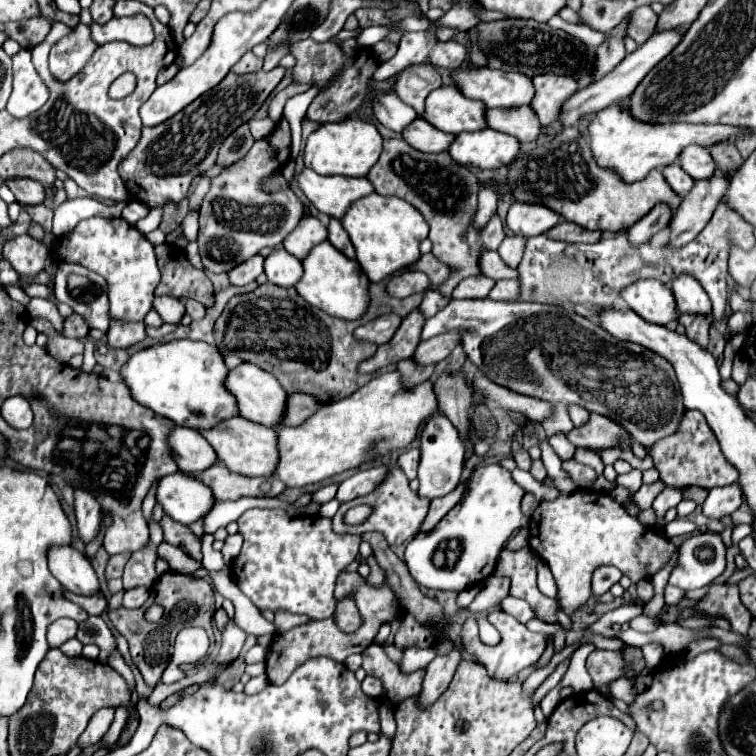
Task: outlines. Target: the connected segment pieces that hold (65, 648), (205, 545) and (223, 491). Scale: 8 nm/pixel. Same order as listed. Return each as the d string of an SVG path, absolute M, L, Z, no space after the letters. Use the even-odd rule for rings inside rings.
M68 639L68 641L62 643L58 649L60 649L64 655L68 655L68 657L80 657L80 655L82 655L82 643L78 643L78 639Z
M204 535L204 539L202 539L202 567L208 571L220 571L226 567L226 563L222 559L222 553L212 549L212 543L214 543L214 537Z
M214 463L198 473L198 479L212 489L216 501L236 501L240 497L276 497L286 489L276 477L244 477L228 471L224 463Z

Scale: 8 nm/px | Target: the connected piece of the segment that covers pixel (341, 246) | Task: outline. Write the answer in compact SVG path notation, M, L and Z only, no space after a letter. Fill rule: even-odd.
M330 219L330 225L328 225L328 241L330 241L338 251L342 251L348 259L356 259L354 247L352 247L352 243L350 243L350 237L348 237L346 231L342 229L340 221L336 221L336 219Z

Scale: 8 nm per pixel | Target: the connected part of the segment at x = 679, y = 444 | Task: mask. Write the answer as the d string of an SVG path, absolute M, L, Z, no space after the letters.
M686 411L680 419L680 427L674 431L674 435L668 435L664 439L660 439L656 445L652 445L652 459L654 459L654 467L660 473L660 481L664 485L682 489L682 487L702 487L702 489L712 489L716 485L732 485L738 481L738 471L736 467L732 467L718 443L716 437L712 435L712 429L708 427L704 415L700 411Z

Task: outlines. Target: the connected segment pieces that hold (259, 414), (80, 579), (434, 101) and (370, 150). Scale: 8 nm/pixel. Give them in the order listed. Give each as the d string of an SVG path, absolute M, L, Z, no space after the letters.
M242 363L242 365L234 367L232 371L228 371L224 387L236 397L236 407L240 411L240 417L244 417L252 423L266 425L266 427L276 427L276 429L280 427L280 419L284 415L288 393L284 393L282 385L278 383L278 379L272 373L260 369L252 363Z
M72 545L66 547L50 547L48 549L48 567L50 573L78 595L92 595L100 591L98 577L90 565L90 561Z
M450 85L428 95L422 119L444 133L458 135L462 131L486 129L484 111L486 107L482 101L468 99L454 85Z
M342 119L338 123L324 123L314 133L310 133L304 147L304 165L320 175L346 175L346 177L366 177L370 167L378 161L382 153L382 135L378 129L362 119Z

